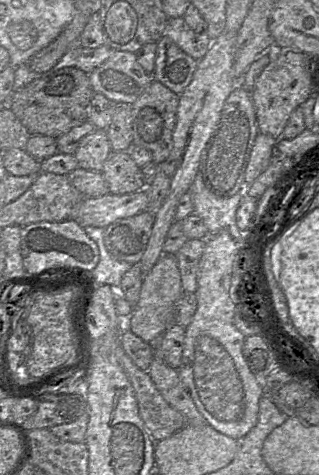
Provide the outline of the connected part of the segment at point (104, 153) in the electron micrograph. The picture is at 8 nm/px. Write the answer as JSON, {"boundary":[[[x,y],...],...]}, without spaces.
{"boundary":[[[95,129],[80,140],[74,157],[80,168],[101,172],[111,151],[105,130]]]}

